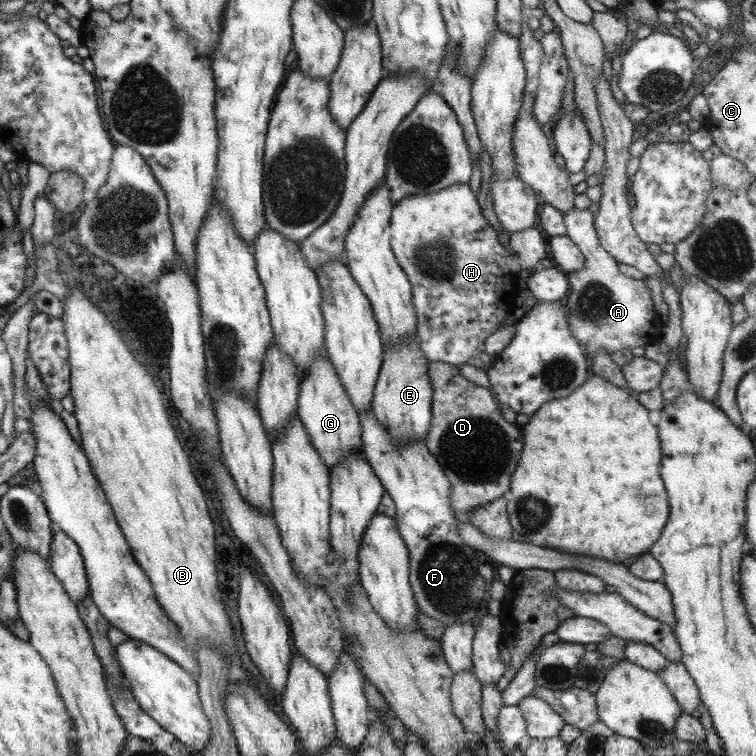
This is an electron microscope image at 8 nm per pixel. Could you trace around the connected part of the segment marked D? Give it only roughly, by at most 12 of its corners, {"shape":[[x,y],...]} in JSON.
{"shape":[[429,362],[425,445],[459,523],[511,489],[524,442],[490,389]]}

